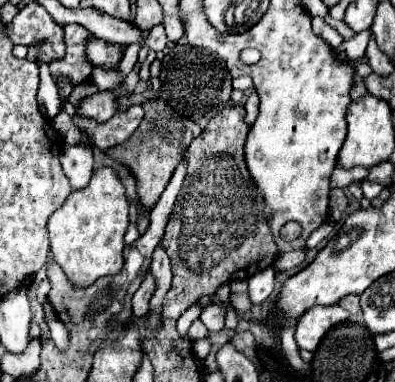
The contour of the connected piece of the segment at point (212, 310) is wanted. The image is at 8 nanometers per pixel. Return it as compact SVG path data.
M209 303L203 313L201 313L201 321L209 331L221 331L223 323L225 323L225 311L219 303Z

